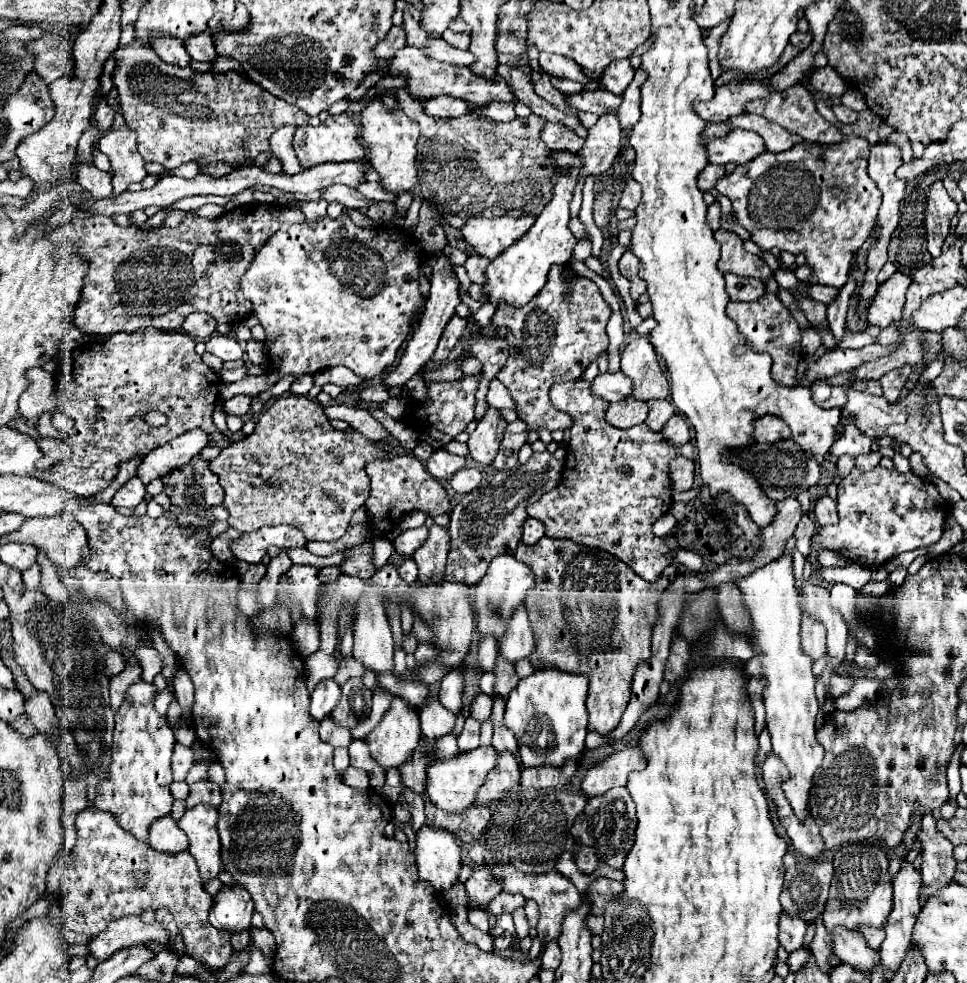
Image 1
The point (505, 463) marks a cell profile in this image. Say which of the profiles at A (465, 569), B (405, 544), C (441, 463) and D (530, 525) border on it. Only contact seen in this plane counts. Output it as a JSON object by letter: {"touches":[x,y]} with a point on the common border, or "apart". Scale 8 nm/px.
{"A":{"touches":[508,470]},"B":"apart","C":"apart","D":"apart"}

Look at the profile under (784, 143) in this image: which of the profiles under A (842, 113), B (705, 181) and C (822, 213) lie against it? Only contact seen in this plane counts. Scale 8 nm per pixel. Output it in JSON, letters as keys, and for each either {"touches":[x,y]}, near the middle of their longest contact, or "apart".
{"A":"apart","B":"apart","C":{"touches":[784,151]}}

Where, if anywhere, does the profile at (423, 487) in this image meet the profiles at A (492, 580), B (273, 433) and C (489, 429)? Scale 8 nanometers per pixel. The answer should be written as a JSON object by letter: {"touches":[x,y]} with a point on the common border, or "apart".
{"A":"apart","B":{"touches":[368,475]},"C":"apart"}

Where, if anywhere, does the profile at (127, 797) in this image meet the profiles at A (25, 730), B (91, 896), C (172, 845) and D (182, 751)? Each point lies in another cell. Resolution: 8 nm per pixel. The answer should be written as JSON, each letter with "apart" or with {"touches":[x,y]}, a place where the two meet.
{"A":"apart","B":{"touches":[119,825]},"C":{"touches":[151,823]},"D":{"touches":[171,762]}}

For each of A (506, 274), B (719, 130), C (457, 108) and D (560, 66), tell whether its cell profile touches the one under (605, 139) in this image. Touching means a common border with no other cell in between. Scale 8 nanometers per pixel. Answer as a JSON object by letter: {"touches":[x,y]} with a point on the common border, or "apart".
{"A":{"touches":[580,164]},"B":"apart","C":"apart","D":"apart"}

